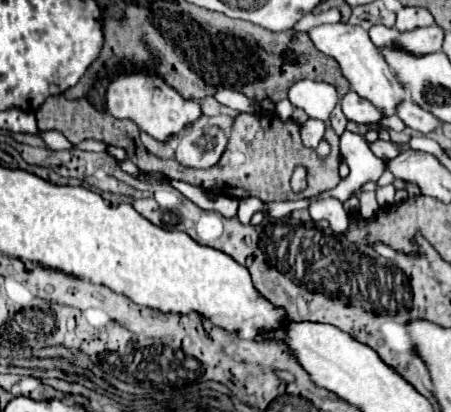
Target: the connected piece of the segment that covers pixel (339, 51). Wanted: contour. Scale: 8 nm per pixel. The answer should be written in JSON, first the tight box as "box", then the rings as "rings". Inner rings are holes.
{"box":[308,23,408,115],"rings":[[[336,23],[336,25],[316,25],[308,31],[308,37],[312,39],[314,47],[318,51],[322,51],[328,57],[334,57],[338,61],[338,65],[342,67],[344,77],[350,81],[350,87],[366,101],[370,101],[372,105],[376,105],[380,111],[384,111],[386,115],[394,115],[396,111],[396,103],[400,103],[400,99],[406,99],[408,93],[402,89],[402,85],[398,83],[396,75],[390,71],[384,55],[380,53],[380,49],[370,41],[368,31],[364,31],[362,27],[354,27],[348,23]]]}

